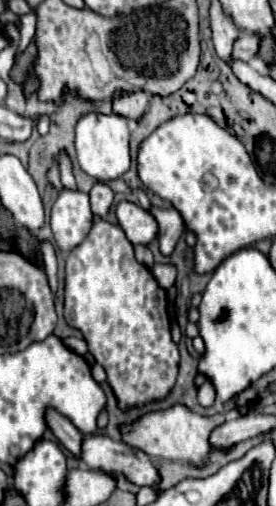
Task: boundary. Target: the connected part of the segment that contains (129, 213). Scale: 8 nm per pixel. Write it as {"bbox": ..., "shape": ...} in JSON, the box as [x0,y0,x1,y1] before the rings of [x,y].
{"bbox":[117,201,157,245],"shape":[[[121,201],[117,205],[117,219],[133,245],[149,245],[157,237],[155,217],[135,203]]]}

